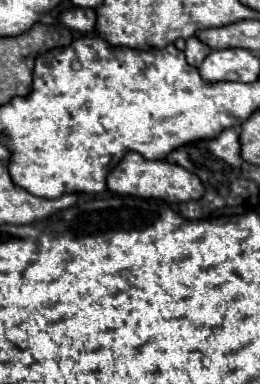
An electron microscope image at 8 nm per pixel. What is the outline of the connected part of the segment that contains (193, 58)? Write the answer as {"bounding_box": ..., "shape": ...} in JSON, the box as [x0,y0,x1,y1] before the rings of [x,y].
{"bounding_box":[185,36,211,68],"shape":[[[195,36],[193,38],[189,38],[187,40],[187,48],[185,48],[185,56],[187,56],[187,62],[191,64],[191,66],[195,66],[195,68],[199,68],[201,66],[201,62],[205,60],[205,56],[209,54],[211,50],[205,46],[205,44],[201,44]]]}

